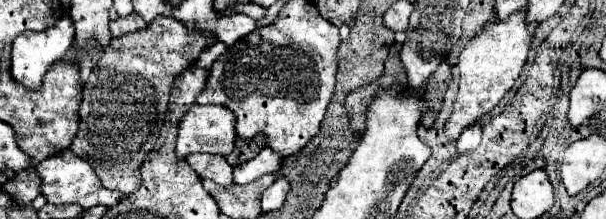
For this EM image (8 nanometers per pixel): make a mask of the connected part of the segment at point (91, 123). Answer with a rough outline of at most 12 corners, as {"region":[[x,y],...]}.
{"region":[[171,17],[111,39],[69,147],[137,191],[173,79],[213,43]]}

